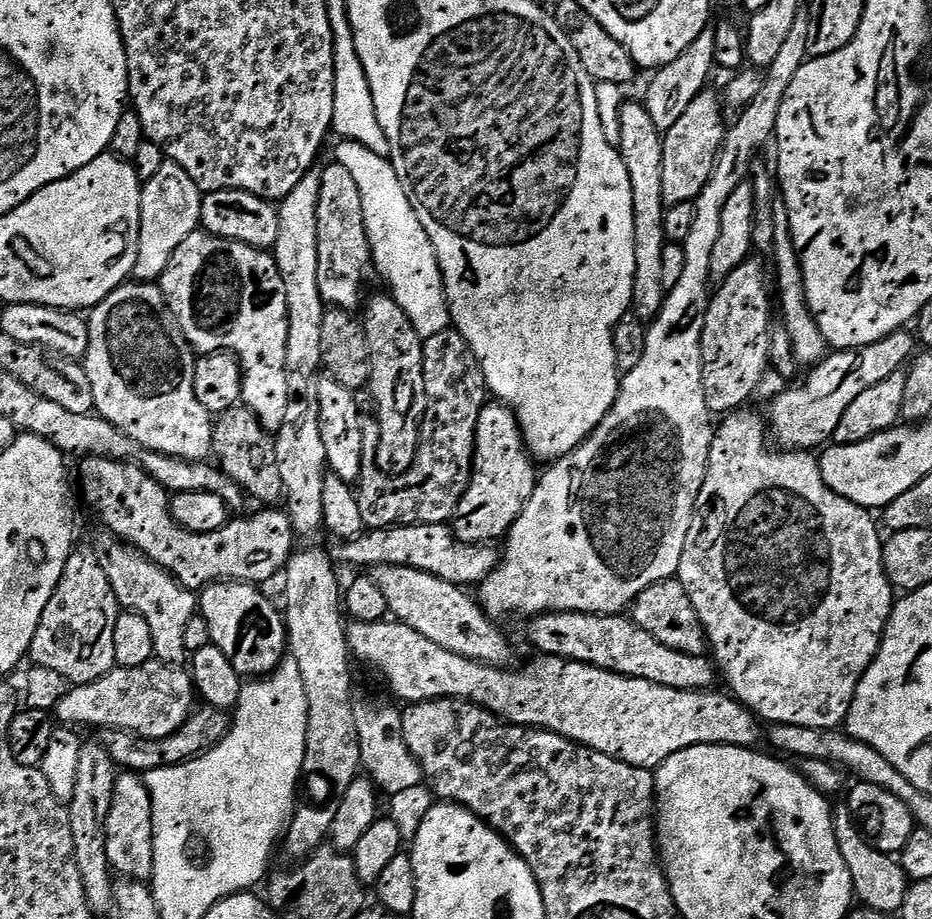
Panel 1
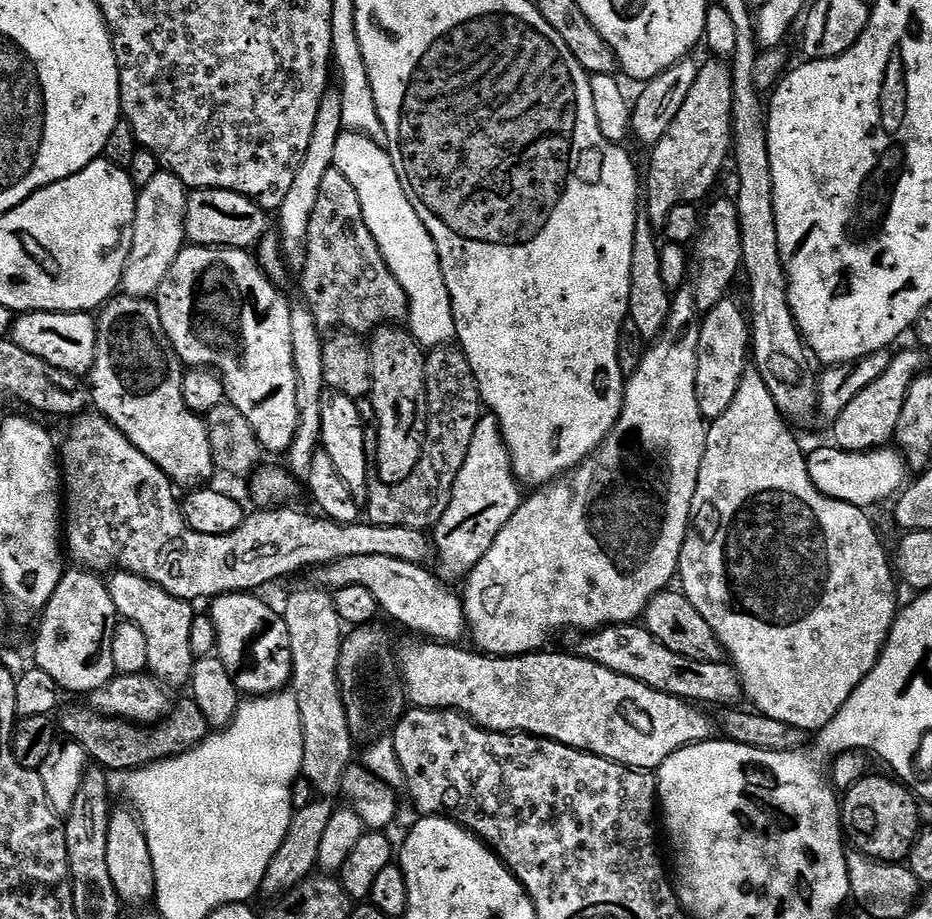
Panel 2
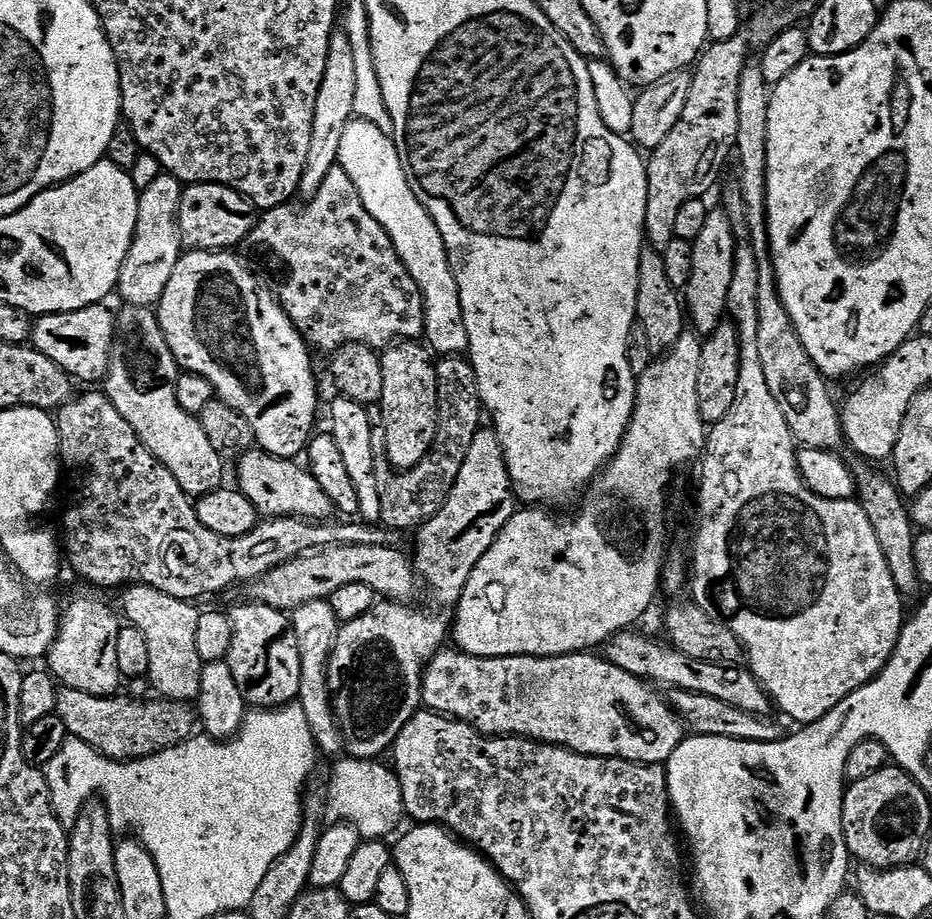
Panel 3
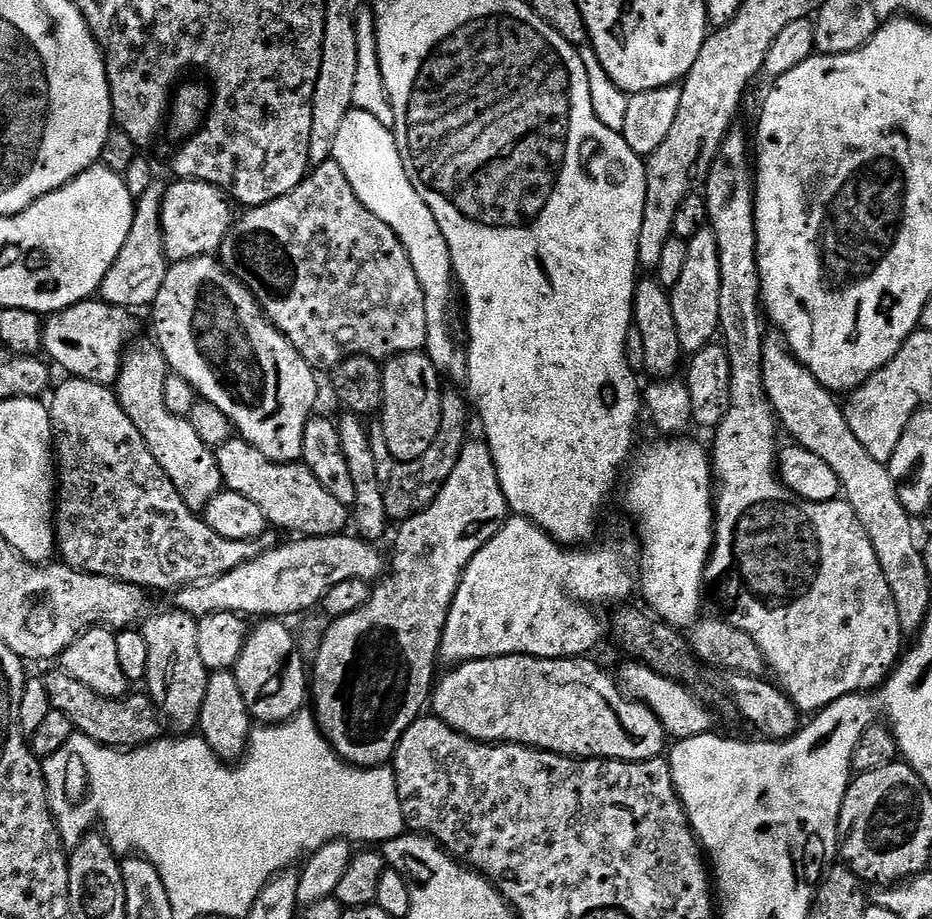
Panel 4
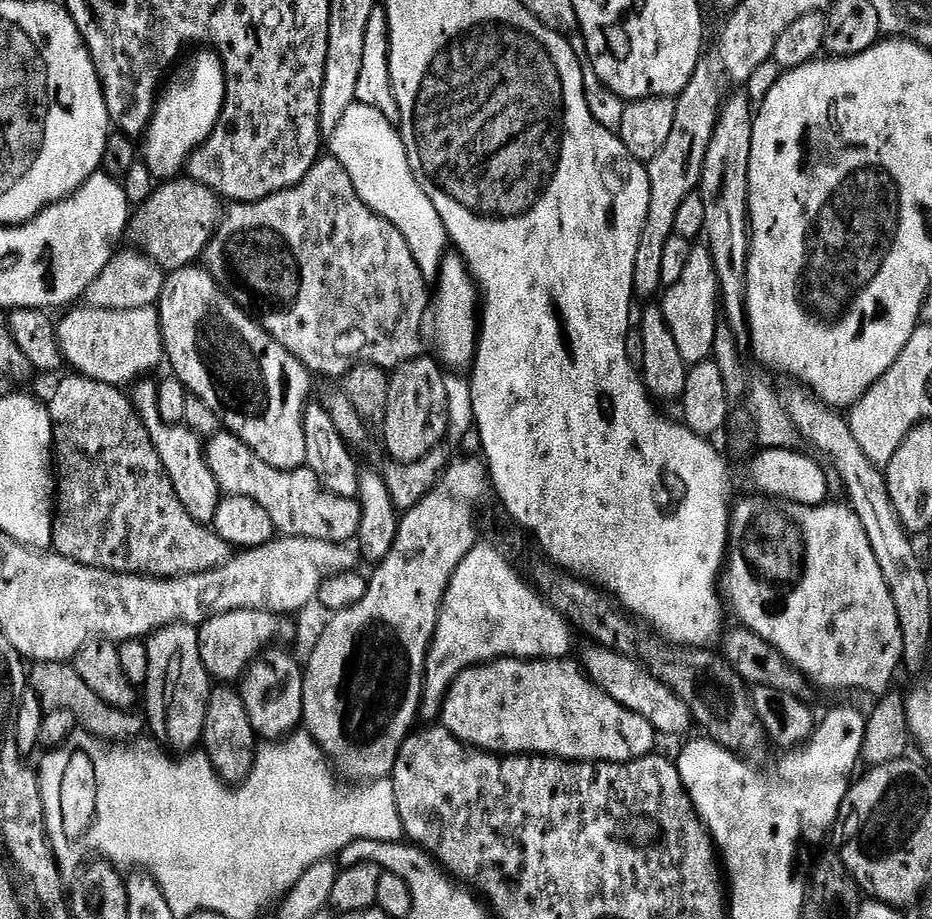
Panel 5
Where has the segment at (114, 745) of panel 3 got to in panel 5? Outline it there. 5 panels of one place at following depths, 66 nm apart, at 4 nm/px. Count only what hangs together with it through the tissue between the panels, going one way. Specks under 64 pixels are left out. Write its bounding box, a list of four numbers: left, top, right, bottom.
[30,660,146,744]

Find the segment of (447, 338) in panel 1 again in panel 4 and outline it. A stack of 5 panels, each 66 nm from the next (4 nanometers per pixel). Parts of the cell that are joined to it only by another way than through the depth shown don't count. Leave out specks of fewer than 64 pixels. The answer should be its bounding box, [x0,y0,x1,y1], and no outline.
[367,390,469,522]

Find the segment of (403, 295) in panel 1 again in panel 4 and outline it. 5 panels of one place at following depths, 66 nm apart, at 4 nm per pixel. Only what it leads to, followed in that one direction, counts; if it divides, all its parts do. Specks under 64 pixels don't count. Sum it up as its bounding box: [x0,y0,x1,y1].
[332,108,468,381]

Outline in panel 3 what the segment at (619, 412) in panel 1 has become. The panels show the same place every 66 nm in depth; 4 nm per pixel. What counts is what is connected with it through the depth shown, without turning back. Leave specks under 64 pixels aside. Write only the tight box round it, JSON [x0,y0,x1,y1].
[450,330,706,660]

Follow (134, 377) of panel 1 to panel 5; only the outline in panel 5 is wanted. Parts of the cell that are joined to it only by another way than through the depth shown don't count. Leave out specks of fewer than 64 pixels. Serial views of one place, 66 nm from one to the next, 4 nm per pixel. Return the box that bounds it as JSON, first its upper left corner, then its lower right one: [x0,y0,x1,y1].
[130,378,222,525]

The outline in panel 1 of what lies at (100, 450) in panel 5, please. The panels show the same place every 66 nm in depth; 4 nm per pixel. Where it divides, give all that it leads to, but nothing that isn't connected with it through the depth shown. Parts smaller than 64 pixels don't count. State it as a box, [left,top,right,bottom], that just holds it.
[79,456,498,592]

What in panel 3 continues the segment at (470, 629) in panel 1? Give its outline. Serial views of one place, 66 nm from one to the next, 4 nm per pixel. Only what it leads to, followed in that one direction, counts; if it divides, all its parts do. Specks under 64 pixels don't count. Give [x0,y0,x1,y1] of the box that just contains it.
[251,544,418,613]

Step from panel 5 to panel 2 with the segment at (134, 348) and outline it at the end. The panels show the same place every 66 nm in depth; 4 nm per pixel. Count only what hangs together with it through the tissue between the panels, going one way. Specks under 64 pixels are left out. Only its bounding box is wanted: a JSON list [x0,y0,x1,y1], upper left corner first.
[10,312,97,378]

